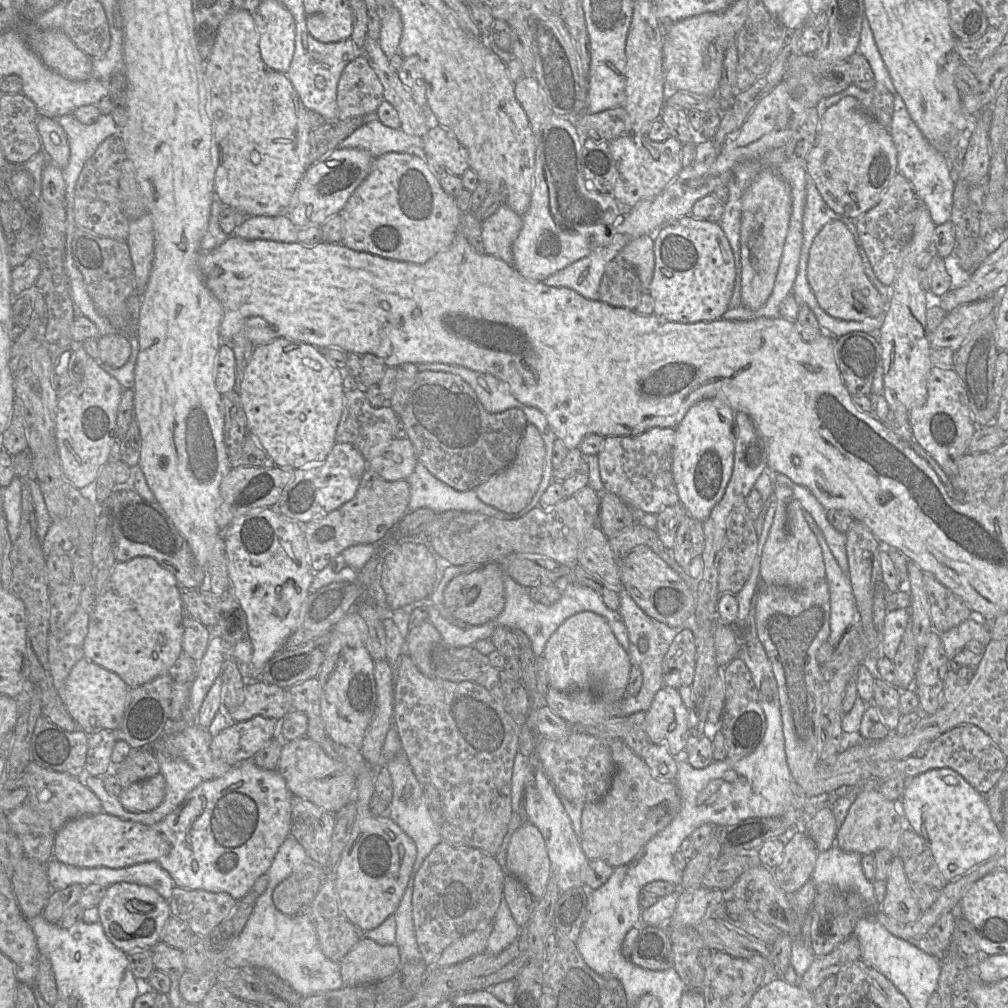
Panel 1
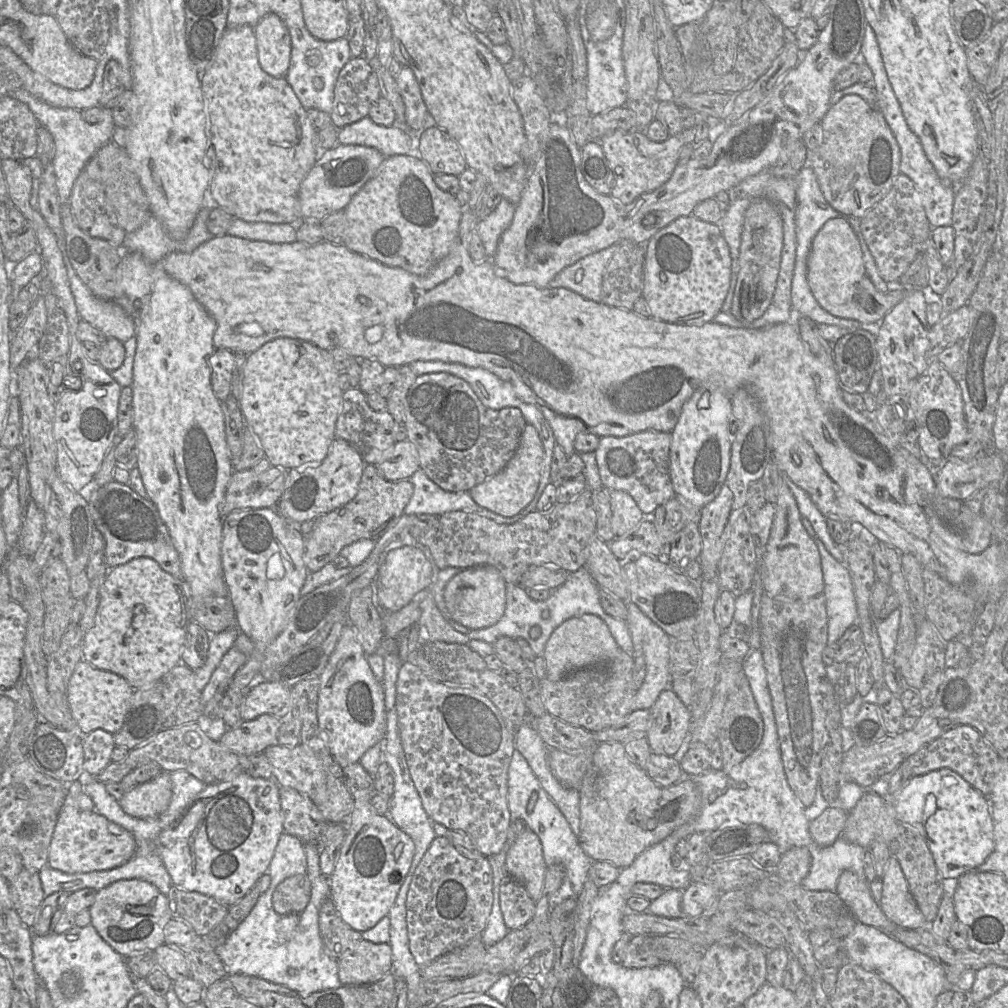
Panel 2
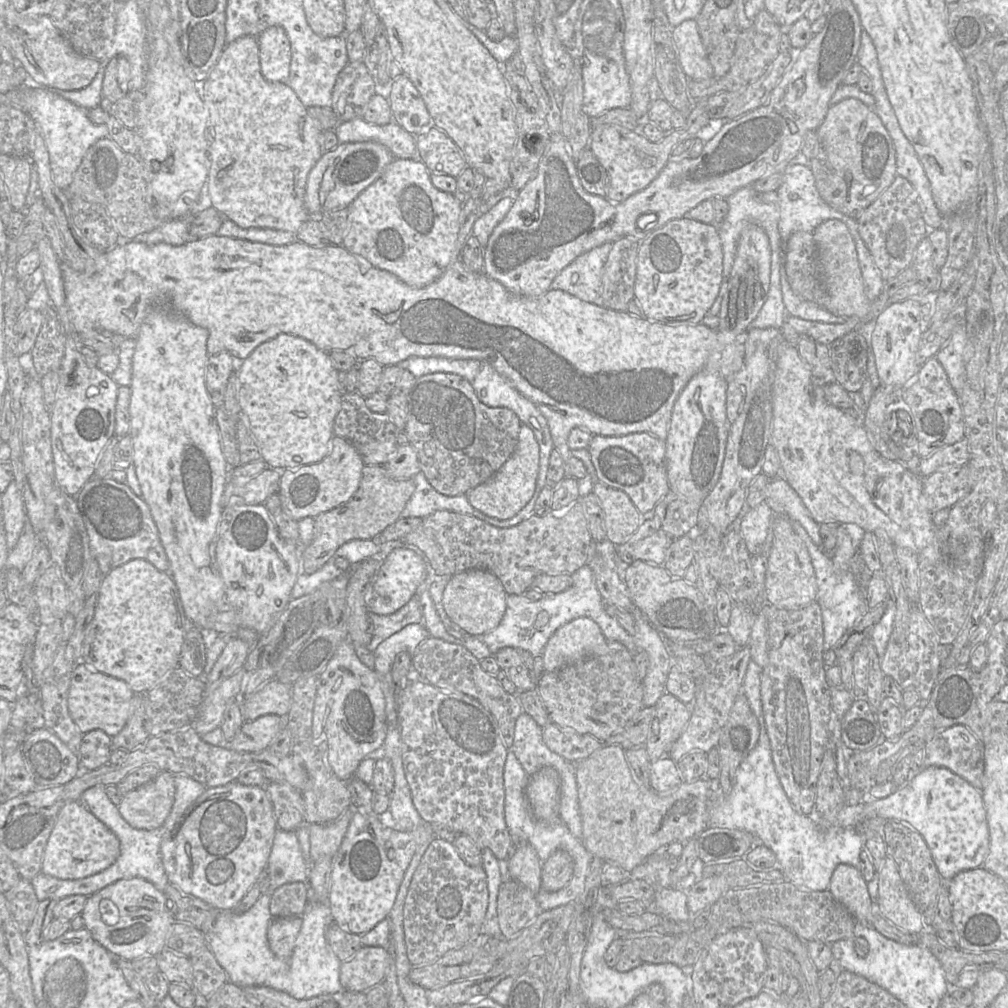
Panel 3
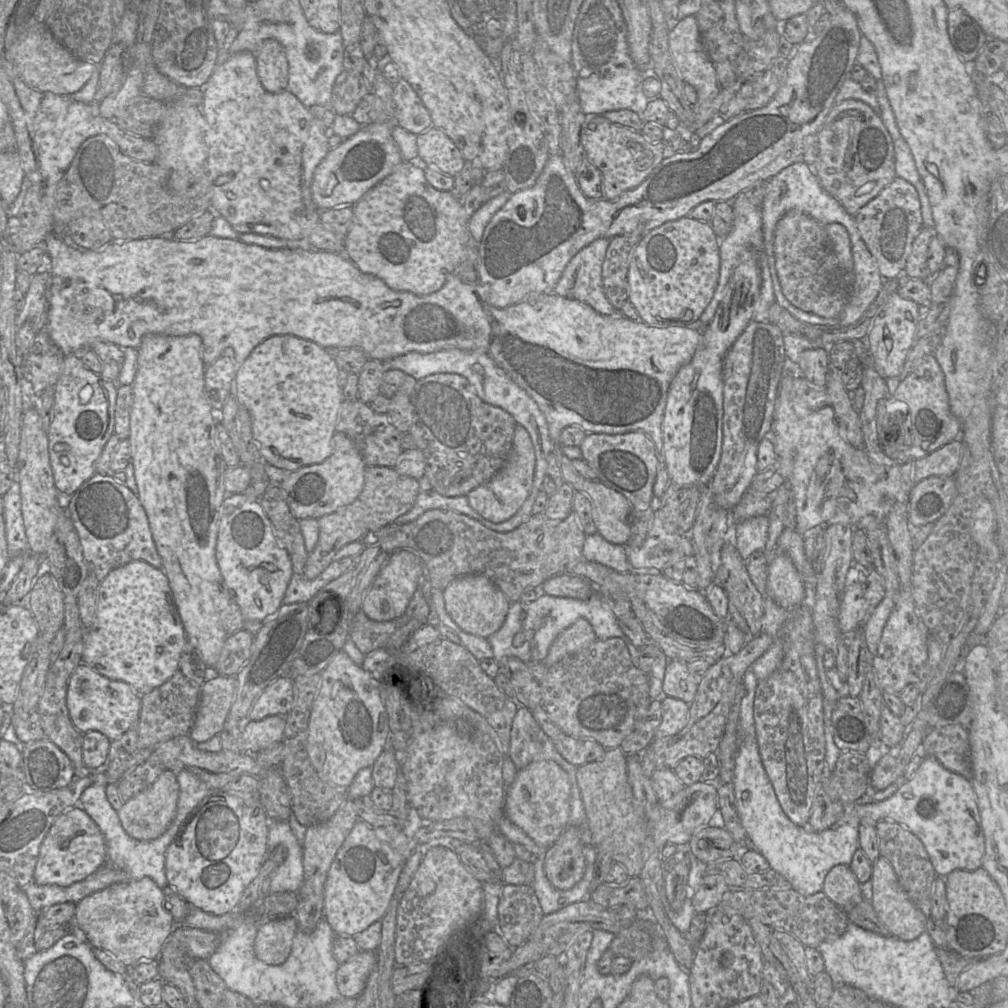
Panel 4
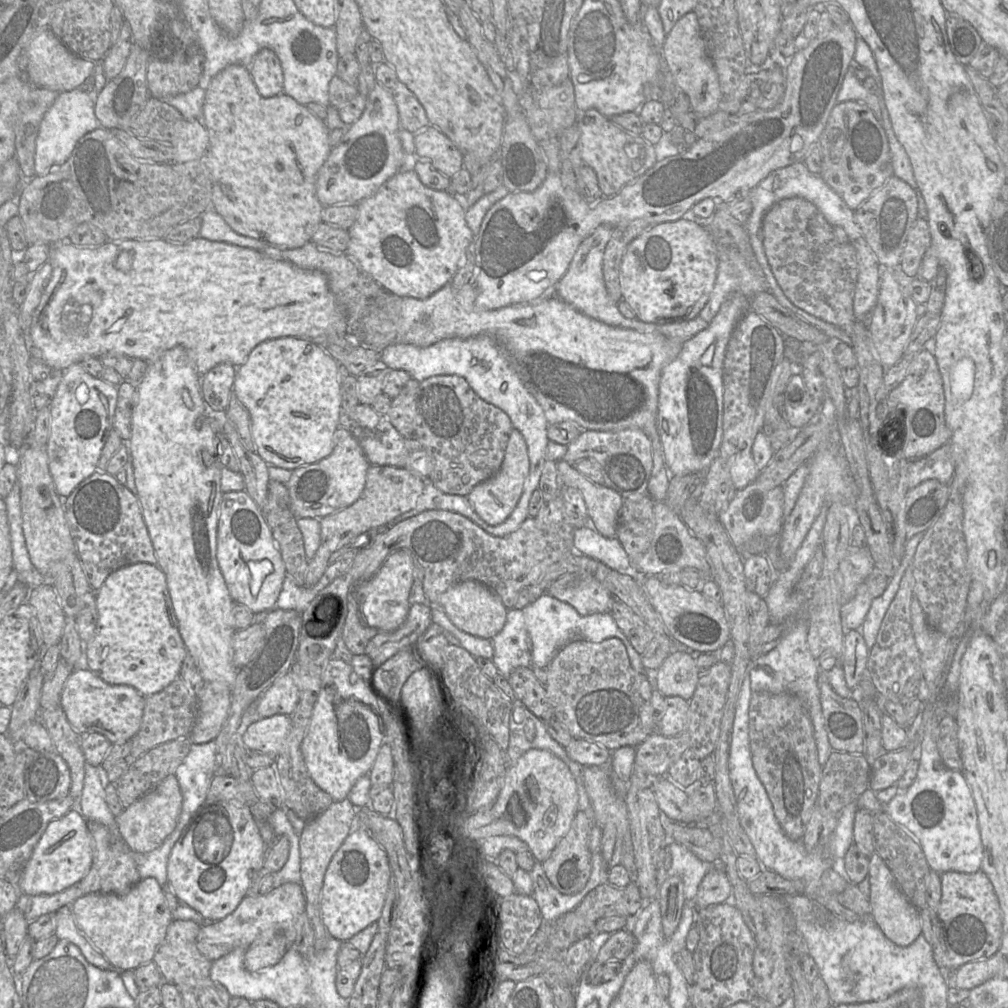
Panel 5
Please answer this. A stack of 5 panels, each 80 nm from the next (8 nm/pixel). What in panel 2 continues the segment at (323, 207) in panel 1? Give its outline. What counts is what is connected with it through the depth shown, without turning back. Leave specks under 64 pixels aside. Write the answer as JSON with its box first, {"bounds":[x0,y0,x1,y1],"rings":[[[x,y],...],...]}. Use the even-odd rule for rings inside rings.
{"bounds":[298,144,384,222],"rings":[[[337,144],[321,151],[298,191],[300,221],[321,222],[330,214],[344,210],[354,195],[377,172],[384,158],[375,148],[362,145]]]}

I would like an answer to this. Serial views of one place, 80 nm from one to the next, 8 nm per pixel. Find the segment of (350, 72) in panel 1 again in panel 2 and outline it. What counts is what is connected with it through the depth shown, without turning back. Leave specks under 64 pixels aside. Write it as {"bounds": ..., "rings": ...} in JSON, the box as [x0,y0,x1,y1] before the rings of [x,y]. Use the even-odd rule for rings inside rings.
{"bounds":[330,57,381,129],"rings":[[[352,57],[341,69],[334,89],[333,108],[330,113],[332,124],[341,129],[362,118],[368,117],[373,104],[381,97],[376,73],[363,57]]]}

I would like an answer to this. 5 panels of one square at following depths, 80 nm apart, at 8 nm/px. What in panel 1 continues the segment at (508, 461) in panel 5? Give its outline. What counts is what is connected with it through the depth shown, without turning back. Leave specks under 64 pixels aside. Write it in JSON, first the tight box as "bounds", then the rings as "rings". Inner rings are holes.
{"bounds":[475,424,545,514],"rings":[[[527,424],[513,462],[503,471],[480,484],[475,492],[485,504],[502,512],[515,514],[524,509],[535,495],[543,474],[545,444],[539,430],[533,424]]]}

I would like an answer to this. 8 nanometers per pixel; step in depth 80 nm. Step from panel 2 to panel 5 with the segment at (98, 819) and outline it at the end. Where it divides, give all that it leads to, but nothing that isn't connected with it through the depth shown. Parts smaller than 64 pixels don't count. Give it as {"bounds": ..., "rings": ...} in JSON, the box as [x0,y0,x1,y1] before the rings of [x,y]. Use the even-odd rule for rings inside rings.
{"bounds":[17,809,93,895],"rings":[[[70,809],[48,824],[21,873],[17,888],[20,893],[28,895],[58,893],[84,878],[92,862],[93,849],[88,820],[80,812]]]}

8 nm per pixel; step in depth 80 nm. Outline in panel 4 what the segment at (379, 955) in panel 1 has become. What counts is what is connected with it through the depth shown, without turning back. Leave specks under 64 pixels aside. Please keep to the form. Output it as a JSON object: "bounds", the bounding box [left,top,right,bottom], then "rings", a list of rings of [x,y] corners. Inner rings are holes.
{"bounds":[336,951,377,998],"rings":[[[359,951],[353,958],[341,964],[336,982],[345,998],[357,998],[365,989],[366,982],[377,963],[377,951]]]}

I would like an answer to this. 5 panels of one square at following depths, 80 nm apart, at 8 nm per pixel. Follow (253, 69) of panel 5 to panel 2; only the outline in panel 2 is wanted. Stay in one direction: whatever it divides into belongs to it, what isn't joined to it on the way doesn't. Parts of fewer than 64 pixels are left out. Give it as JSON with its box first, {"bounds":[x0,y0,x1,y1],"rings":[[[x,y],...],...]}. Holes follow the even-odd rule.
{"bounds":[254,13,291,77],"rings":[[[269,13],[255,25],[254,33],[263,71],[272,77],[285,77],[290,66],[291,37],[283,20]]]}

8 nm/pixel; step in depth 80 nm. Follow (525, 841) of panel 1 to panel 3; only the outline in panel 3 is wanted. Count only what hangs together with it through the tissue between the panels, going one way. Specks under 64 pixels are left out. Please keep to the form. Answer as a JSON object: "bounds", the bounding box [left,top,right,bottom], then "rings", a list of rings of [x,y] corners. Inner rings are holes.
{"bounds":[508,843,542,895],"rings":[[[530,843],[520,845],[509,858],[508,870],[512,879],[528,888],[534,895],[541,889],[542,862]]]}

